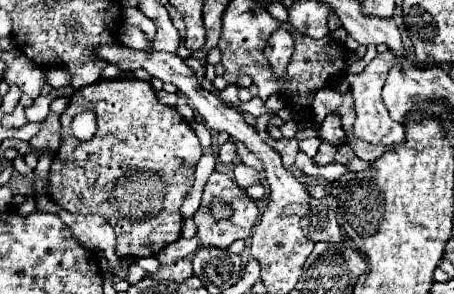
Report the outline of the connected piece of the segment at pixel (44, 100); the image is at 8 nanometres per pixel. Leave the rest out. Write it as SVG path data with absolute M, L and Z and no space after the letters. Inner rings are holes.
M56 92L48 95L40 95L34 100L33 105L25 108L25 115L29 122L43 121L50 111L50 104L57 98Z

